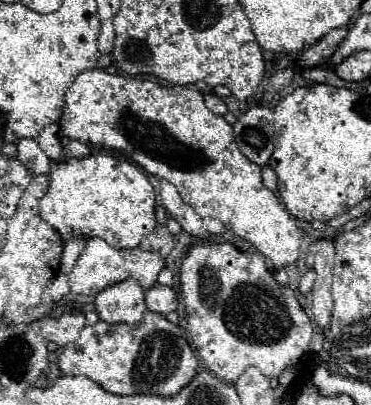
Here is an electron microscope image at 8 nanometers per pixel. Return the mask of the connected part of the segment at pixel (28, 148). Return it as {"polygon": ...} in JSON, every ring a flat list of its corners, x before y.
{"polygon":[[23,138,17,144,19,152,17,158,21,160,23,166,27,166,33,174,49,174,49,158,45,152,39,148,35,138]]}

